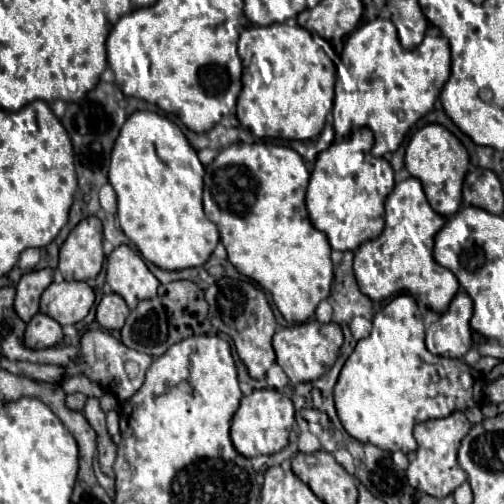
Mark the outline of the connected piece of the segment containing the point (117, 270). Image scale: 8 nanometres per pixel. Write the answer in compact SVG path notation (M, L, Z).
M127 244L117 246L107 256L107 284L129 304L129 308L157 296L159 288L159 280L151 274L139 252Z

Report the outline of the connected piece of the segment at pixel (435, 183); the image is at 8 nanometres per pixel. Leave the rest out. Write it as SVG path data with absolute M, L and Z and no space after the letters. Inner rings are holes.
M427 124L421 130L417 130L411 136L405 150L405 168L413 178L417 178L423 184L427 200L437 214L449 218L459 210L461 186L469 168L469 154L465 146L447 128L439 124Z

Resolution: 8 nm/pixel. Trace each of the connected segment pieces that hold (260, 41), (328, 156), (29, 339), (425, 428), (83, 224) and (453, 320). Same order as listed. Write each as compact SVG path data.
M271 24L249 26L239 38L239 56L243 60L241 92L237 98L236 115L239 122L249 128L257 138L283 138L283 140L309 140L321 134L325 118L333 106L335 64L301 26Z
M360 128L341 142L333 142L327 150L317 156L307 188L307 210L313 226L329 238L333 250L357 250L365 240L373 240L385 226L385 198L395 186L393 168L385 158L375 158L369 150L373 148L374 135L369 128Z
M37 312L25 330L25 346L27 348L51 348L63 340L61 326L47 314Z
M453 412L447 418L427 420L427 422L421 422L415 426L415 440L417 440L419 448L407 468L407 480L415 490L427 492L435 498L445 498L457 486L461 486L465 482L467 476L461 470L461 466L457 464L457 448L459 448L463 436L469 432L469 428L471 428L471 424L463 412Z
M83 218L59 250L59 272L65 280L89 280L103 268L103 228L99 218Z
M465 292L455 294L447 312L427 329L425 344L431 354L449 358L461 358L471 348L469 318L473 314L473 302Z

